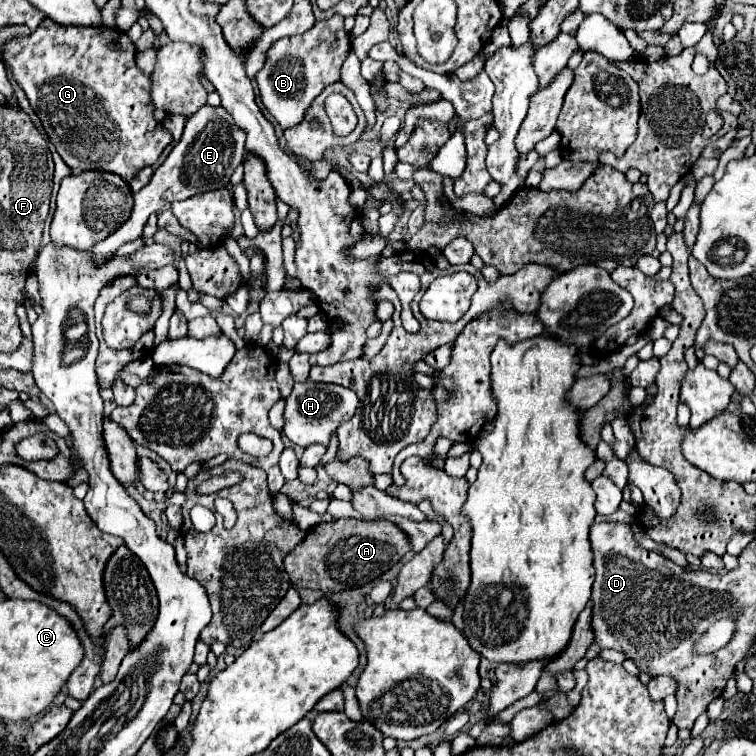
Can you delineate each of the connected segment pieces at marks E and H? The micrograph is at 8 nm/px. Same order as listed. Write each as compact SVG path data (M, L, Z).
M206 104L194 116L188 116L180 142L172 148L168 158L154 172L150 184L146 188L142 188L138 194L134 194L134 210L132 210L130 218L122 224L122 228L118 228L106 240L102 240L90 248L92 262L96 266L102 266L118 252L118 248L122 244L140 238L150 214L162 212L162 202L186 200L186 198L192 198L202 192L226 188L230 184L230 176L232 176L234 168L242 162L242 156L246 154L244 138L246 136L242 136L242 130L238 130L234 120L230 120L230 114L222 106L212 108Z
M300 382L294 384L292 394L286 398L284 406L284 428L282 434L296 446L310 446L310 444L326 444L332 436L332 432L346 420L346 416L352 416L358 408L358 398L352 390L340 388L334 384L312 384L312 382Z

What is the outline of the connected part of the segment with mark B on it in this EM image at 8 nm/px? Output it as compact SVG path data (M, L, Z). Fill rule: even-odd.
M334 14L330 20L316 22L300 36L286 36L276 40L266 52L266 62L264 68L256 74L256 82L264 106L276 118L282 130L300 124L306 110L324 90L324 86L340 80L340 68L350 50L350 36L344 32L342 24L344 18Z

